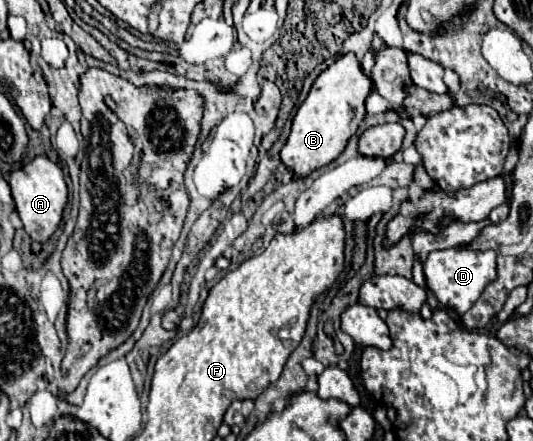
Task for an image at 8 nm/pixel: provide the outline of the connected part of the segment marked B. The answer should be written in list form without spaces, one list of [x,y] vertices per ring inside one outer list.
[[[353,53],[337,59],[315,79],[307,99],[293,119],[289,139],[281,149],[281,163],[293,173],[293,177],[307,177],[343,153],[349,137],[355,135],[359,123],[365,117],[365,97],[369,95],[369,89],[373,89],[373,81],[365,77]]]

